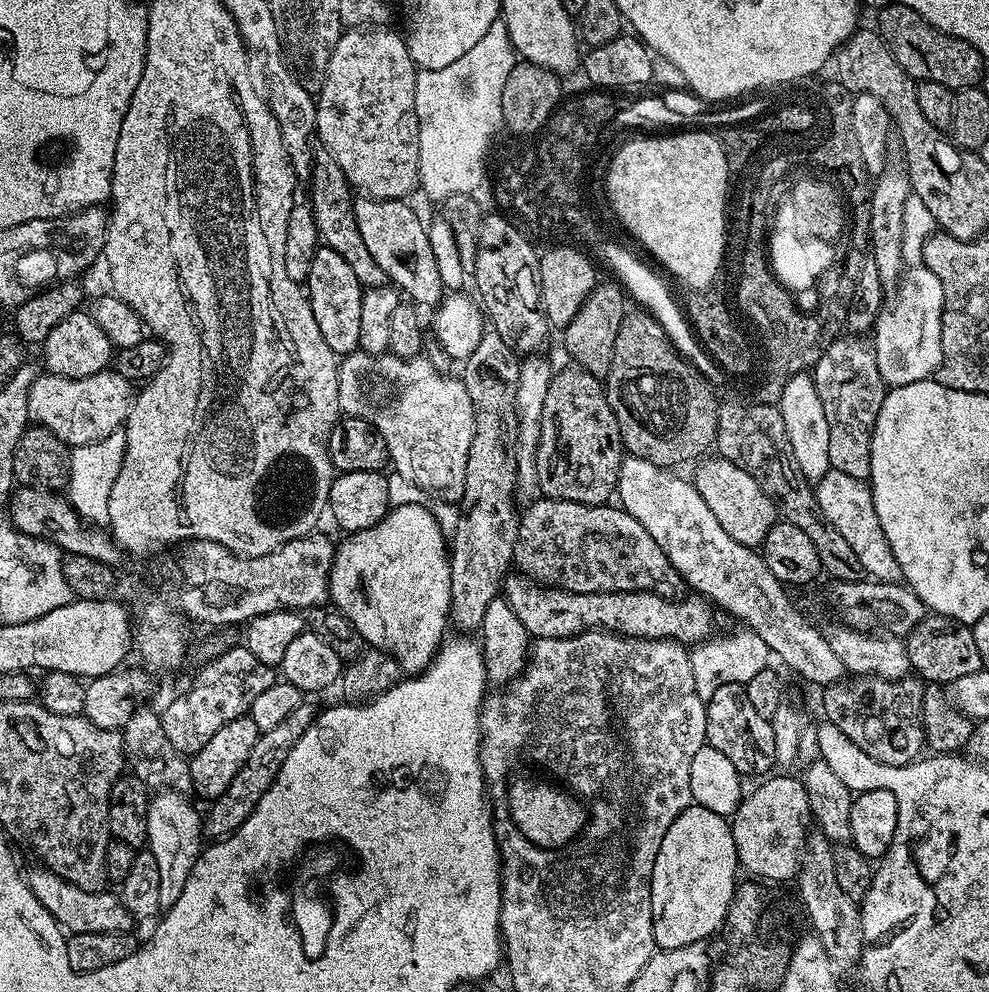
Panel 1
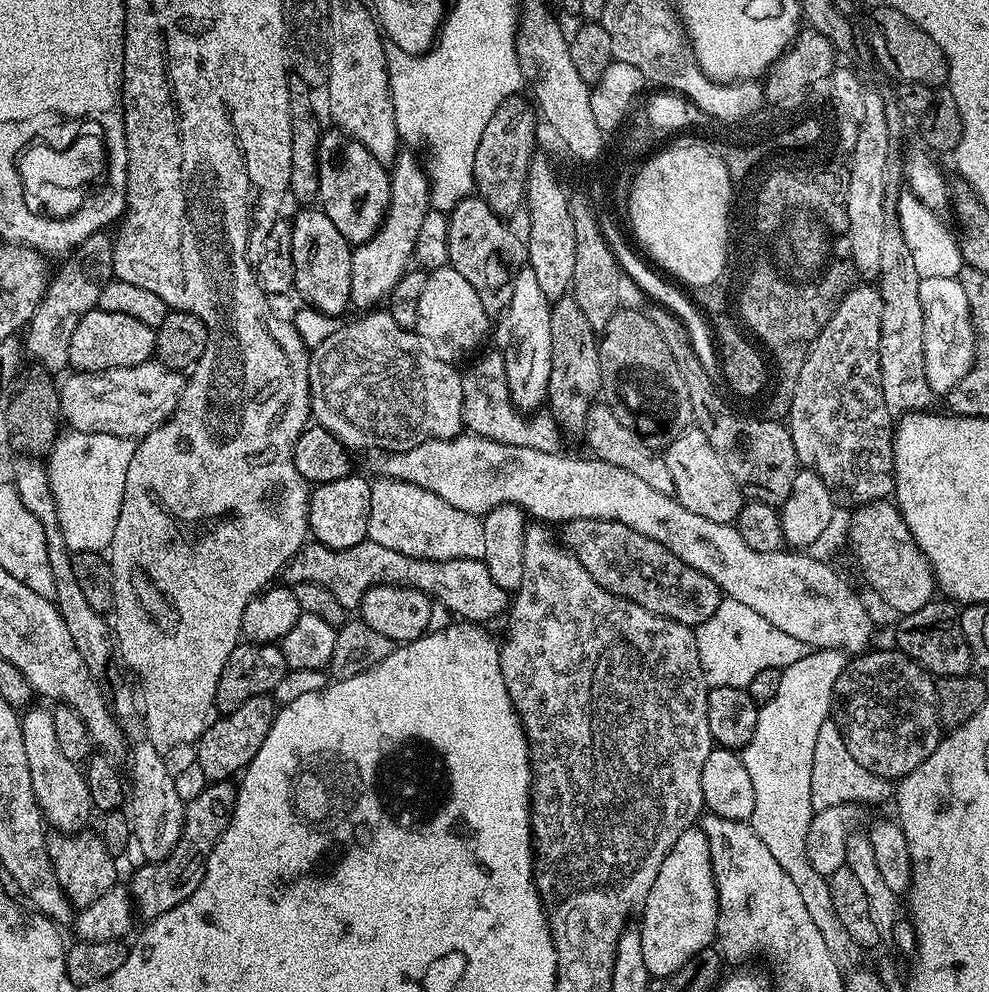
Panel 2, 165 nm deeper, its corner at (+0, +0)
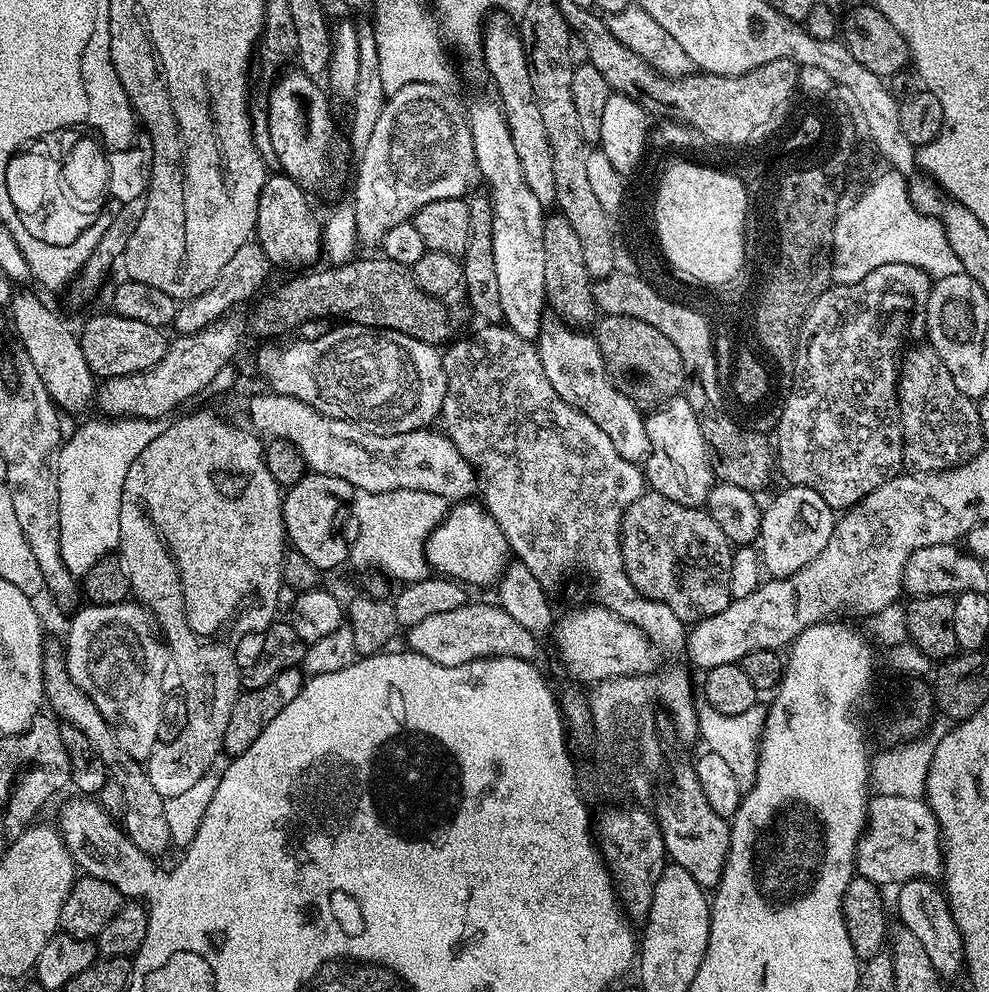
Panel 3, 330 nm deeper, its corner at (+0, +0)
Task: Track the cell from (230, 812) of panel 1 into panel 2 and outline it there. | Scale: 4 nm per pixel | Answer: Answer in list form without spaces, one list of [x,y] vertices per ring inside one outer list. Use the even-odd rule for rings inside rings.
[[[213,781],[200,795],[187,801],[178,845],[166,859],[141,863],[142,866],[128,882],[129,893],[139,915],[141,912],[146,920],[156,919],[178,906],[179,902],[184,902],[197,889],[208,858],[229,825],[232,808],[236,804],[236,789],[231,781]]]

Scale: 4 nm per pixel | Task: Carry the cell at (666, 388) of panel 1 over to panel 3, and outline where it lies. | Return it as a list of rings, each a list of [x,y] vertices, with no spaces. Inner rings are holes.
[[[607,314],[599,317],[595,328],[594,335],[604,359],[604,368],[612,379],[612,385],[626,394],[626,398],[638,406],[659,406],[683,389],[686,377],[680,351],[670,338],[666,338],[666,334],[662,334],[662,330],[654,330],[650,322],[642,322],[633,316]]]

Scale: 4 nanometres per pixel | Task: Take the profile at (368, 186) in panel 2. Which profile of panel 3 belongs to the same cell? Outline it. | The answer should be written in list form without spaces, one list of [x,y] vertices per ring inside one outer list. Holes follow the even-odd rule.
[[[299,70],[285,71],[279,77],[281,79],[268,92],[269,106],[267,108],[267,126],[274,152],[278,156],[279,171],[285,176],[294,178],[301,188],[309,193],[316,192],[336,192],[344,184],[344,179],[349,179],[350,164],[348,168],[348,158],[350,159],[349,141],[336,133],[336,124],[332,118],[332,110],[328,106],[330,96],[323,87],[319,88],[317,81],[311,76],[307,76]]]

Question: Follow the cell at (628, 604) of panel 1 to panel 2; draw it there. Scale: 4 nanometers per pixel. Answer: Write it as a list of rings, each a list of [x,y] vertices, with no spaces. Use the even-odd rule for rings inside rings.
[[[370,539],[363,540],[358,546],[350,546],[346,550],[334,550],[325,544],[315,542],[305,543],[304,547],[289,560],[282,576],[292,586],[302,582],[314,582],[326,586],[326,590],[330,590],[330,594],[334,594],[334,598],[338,598],[338,602],[342,602],[346,610],[359,609],[364,595],[371,588],[377,588],[379,584],[404,584],[407,588],[425,592],[433,601],[441,600],[456,615],[453,617],[464,622],[484,622],[480,620],[490,620],[500,615],[503,617],[510,604],[509,593],[502,586],[498,586],[494,578],[490,578],[490,570],[483,560],[423,560],[402,554],[398,550],[390,550],[390,546],[378,546],[378,542]]]

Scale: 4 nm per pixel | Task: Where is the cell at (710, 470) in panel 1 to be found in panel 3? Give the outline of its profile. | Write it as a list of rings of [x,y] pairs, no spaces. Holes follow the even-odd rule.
[[[673,398],[659,405],[653,412],[656,413],[652,417],[649,415],[644,421],[650,448],[648,458],[642,464],[642,471],[651,491],[670,498],[670,502],[682,502],[682,506],[704,508],[708,503],[708,495],[714,483],[714,473],[708,443],[702,438],[700,419],[694,414],[690,402],[683,398]]]

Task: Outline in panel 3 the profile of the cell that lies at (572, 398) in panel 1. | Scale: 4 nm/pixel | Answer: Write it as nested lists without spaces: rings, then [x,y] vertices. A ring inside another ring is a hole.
[[[559,214],[545,215],[542,246],[546,246],[546,286],[544,287],[544,294],[547,307],[551,311],[553,308],[557,312],[553,313],[563,323],[570,324],[577,330],[588,326],[584,324],[590,323],[589,325],[591,325],[598,316],[598,309],[592,293],[594,277],[586,270],[586,261],[582,259],[582,245],[578,243],[574,229],[570,227],[570,222],[566,222],[564,216]]]

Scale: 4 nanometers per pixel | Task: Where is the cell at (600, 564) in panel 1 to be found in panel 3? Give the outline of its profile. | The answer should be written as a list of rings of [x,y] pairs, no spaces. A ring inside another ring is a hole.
[[[645,490],[624,511],[620,549],[630,582],[646,598],[670,606],[682,621],[722,614],[733,601],[730,566],[734,548],[704,508],[682,506],[682,502],[670,502],[662,494]]]

